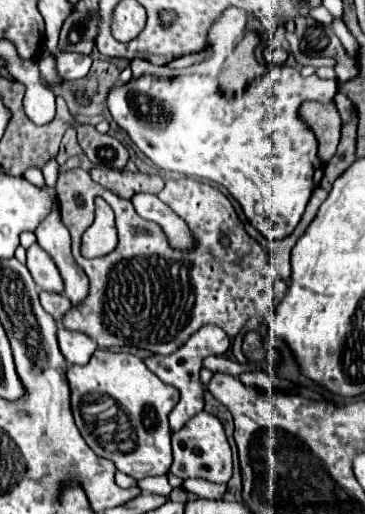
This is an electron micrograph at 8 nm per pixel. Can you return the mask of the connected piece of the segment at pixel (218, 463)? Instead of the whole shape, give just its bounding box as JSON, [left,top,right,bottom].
[171,411,231,483]

